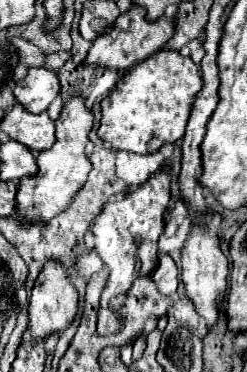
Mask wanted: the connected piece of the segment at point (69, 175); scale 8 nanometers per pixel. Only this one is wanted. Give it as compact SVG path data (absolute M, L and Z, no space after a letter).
M76 94L68 104L64 104L62 114L56 120L54 146L40 152L36 158L38 168L40 168L38 174L34 178L20 180L20 188L16 194L16 210L20 214L24 214L22 216L24 224L56 218L70 206L70 202L74 200L78 190L84 186L84 182L92 170L92 164L84 152L84 148L88 144L88 134L92 130L92 122L94 122L94 116L90 110L86 110L84 98L80 94Z

